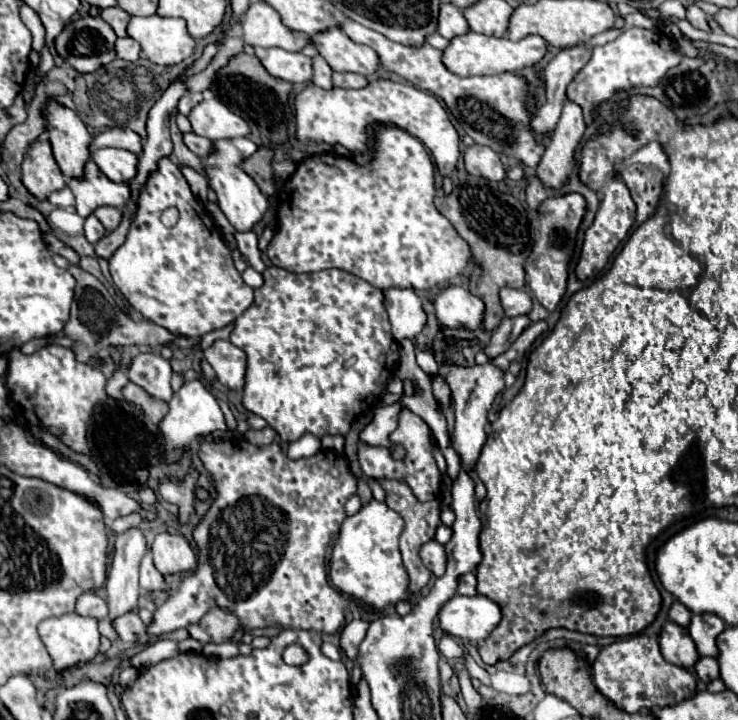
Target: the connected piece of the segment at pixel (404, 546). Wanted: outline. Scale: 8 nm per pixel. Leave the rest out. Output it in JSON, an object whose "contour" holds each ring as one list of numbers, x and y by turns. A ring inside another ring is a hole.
{"contour":[[379,481,379,483,387,493,385,503,393,511,397,511,405,521,405,529,403,529,403,535,401,535,401,555,403,555,403,565,407,567,407,573,409,573,409,579,411,579,409,589,411,589,413,595,417,595,431,579,431,571,419,559,419,547,433,539,437,525,441,523,441,519,439,519,439,501,427,501,427,503,417,501,415,495,411,493,411,489,401,481]]}

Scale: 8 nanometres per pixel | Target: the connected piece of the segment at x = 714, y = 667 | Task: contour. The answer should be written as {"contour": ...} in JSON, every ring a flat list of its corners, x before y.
{"contour":[[699,657,699,661,695,663,695,671,701,681,709,683,719,677,719,663,715,657]]}

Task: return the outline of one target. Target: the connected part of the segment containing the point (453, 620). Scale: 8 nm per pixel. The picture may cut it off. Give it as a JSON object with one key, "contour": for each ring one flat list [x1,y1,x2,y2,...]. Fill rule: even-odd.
{"contour":[[453,595,439,611,439,625,447,635,465,641,483,641,501,621,501,609,485,595]]}

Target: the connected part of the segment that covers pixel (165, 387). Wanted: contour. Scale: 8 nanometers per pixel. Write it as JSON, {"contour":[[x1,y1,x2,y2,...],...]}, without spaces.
{"contour":[[153,353,137,355,127,375,135,385,145,389,145,393,155,397,157,401,171,401,173,391,169,381,173,371,169,361,163,359,161,355,153,355]]}

